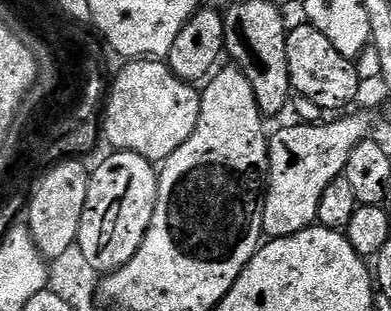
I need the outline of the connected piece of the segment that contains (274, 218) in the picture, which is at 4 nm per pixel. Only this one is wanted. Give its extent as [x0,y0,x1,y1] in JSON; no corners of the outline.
[263,111,373,239]

